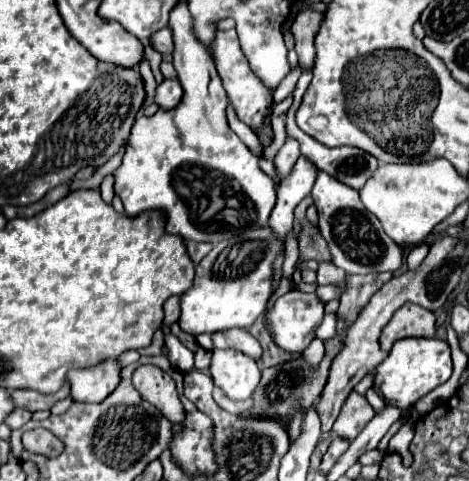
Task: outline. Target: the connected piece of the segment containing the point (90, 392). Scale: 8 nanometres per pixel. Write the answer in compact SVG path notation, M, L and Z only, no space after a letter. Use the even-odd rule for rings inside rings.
M105 359L99 365L69 371L71 397L81 403L101 403L121 381L119 359Z

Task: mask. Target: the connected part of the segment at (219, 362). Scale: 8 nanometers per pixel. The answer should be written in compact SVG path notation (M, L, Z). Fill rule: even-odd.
M215 349L211 363L211 377L217 387L221 387L229 399L249 399L255 391L261 371L253 359L233 349Z

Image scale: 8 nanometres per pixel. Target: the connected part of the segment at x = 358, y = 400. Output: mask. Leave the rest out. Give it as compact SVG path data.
M351 391L349 399L345 399L345 403L341 407L341 413L333 425L333 431L339 437L353 441L365 429L365 425L373 419L373 415L375 415L375 411L367 403L367 399L363 395L359 395L357 391Z

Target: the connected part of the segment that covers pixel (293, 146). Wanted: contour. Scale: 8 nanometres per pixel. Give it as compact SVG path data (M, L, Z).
M287 139L285 145L281 147L281 151L277 153L277 157L273 159L279 183L291 173L291 169L293 169L293 165L295 165L295 161L299 159L299 155L301 155L301 153L299 153L299 143L297 143L295 139Z

